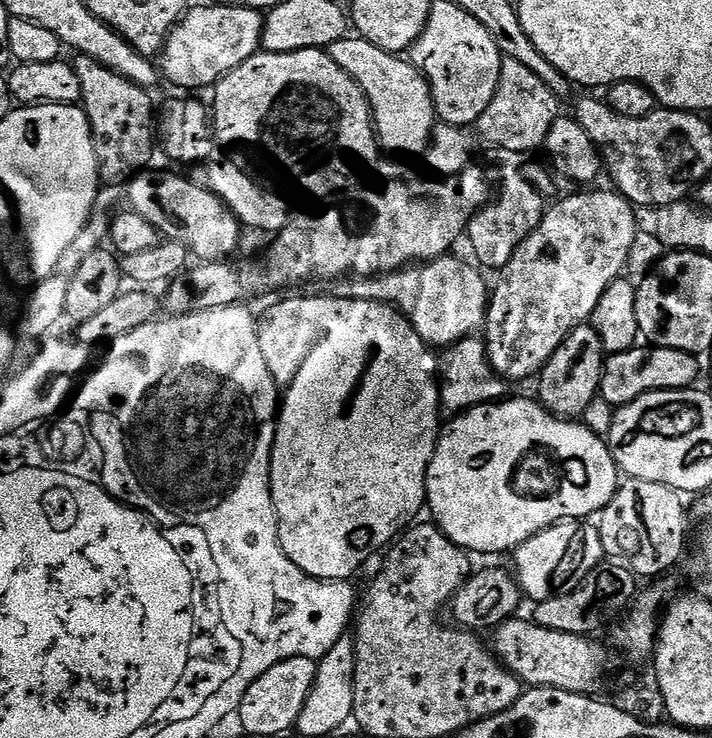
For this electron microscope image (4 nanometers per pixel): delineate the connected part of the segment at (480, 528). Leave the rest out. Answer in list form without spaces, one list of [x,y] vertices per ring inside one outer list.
[[[504,398],[499,402],[478,405],[476,408],[469,408],[468,411],[449,419],[443,425],[440,441],[436,444],[436,449],[434,450],[434,458],[428,467],[428,477],[426,478],[426,488],[424,490],[426,512],[433,516],[429,517],[434,521],[436,527],[442,530],[442,534],[446,534],[446,538],[450,538],[450,542],[454,542],[469,554],[475,554],[475,552],[511,553],[518,546],[522,546],[522,542],[534,538],[534,534],[554,526],[558,522],[563,520],[587,521],[589,518],[603,512],[604,507],[614,498],[616,489],[622,483],[622,473],[616,467],[607,443],[601,437],[594,435],[583,422],[562,420],[547,412],[543,404],[535,399],[532,400],[510,400],[510,398]]]

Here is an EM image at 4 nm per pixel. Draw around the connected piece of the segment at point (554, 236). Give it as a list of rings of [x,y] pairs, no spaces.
[[[580,190],[577,196],[568,196],[557,199],[551,207],[547,209],[542,218],[542,222],[524,239],[522,246],[518,246],[518,250],[514,254],[514,258],[510,258],[510,262],[499,273],[500,281],[494,284],[490,292],[488,301],[488,319],[484,321],[482,329],[482,339],[487,345],[488,361],[492,366],[492,370],[505,382],[511,380],[524,380],[527,376],[535,377],[540,369],[544,367],[544,363],[554,354],[554,350],[558,350],[558,346],[573,332],[575,328],[587,325],[592,318],[594,306],[598,306],[598,298],[602,298],[602,294],[612,285],[615,280],[621,279],[624,267],[628,264],[628,255],[632,252],[632,247],[636,244],[636,236],[638,237],[638,229],[636,225],[636,211],[633,205],[629,204],[619,192],[609,190],[609,192],[592,192],[596,190]]]

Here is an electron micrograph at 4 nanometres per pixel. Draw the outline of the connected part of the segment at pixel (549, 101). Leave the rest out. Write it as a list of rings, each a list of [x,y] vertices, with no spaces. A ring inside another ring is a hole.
[[[505,57],[500,64],[498,90],[477,120],[476,130],[491,147],[532,154],[543,147],[553,122],[560,115],[558,104],[559,97],[536,74],[517,59]]]

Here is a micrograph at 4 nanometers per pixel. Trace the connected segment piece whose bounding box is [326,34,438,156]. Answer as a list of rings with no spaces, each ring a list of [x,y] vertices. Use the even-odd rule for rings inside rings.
[[[355,34],[334,42],[326,51],[334,62],[338,62],[338,66],[342,66],[342,70],[346,70],[346,74],[350,74],[350,78],[354,78],[356,85],[367,96],[379,147],[388,152],[405,152],[408,156],[427,153],[438,117],[428,80],[411,59],[382,50]]]

